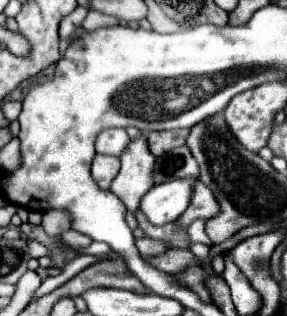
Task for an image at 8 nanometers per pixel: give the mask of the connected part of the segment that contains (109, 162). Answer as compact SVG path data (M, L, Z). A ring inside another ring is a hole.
M97 154L93 158L93 164L91 164L91 174L93 174L95 184L101 190L108 190L111 182L119 173L120 165L120 160L117 160L117 158L109 158L109 156Z

